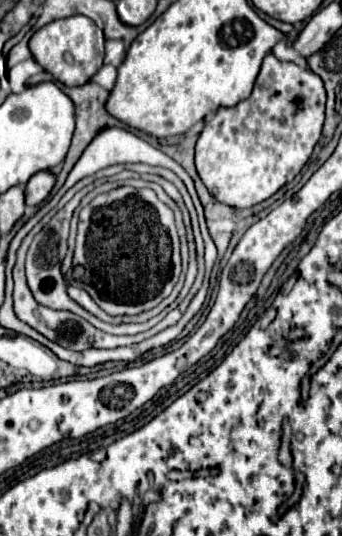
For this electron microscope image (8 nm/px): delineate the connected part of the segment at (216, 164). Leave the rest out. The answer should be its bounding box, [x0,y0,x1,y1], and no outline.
[195,53,325,209]

